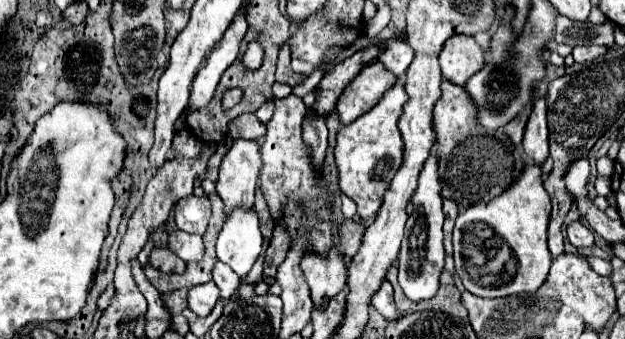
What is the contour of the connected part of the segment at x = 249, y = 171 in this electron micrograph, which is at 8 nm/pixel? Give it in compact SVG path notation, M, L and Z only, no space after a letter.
M238 139L232 149L224 155L220 163L220 173L216 181L216 193L224 201L224 215L230 217L230 213L240 207L240 209L252 209L254 207L254 195L256 195L256 181L258 181L258 171L260 171L260 153L258 153L260 143L258 141L246 141Z

